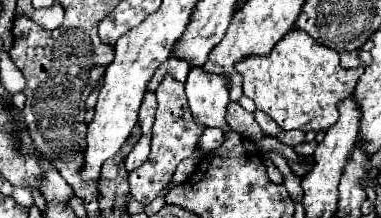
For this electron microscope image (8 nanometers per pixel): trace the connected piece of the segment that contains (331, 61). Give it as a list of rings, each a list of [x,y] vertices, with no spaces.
[[[289,30],[271,50],[269,56],[249,56],[235,64],[235,70],[243,78],[243,92],[247,98],[251,98],[257,106],[257,110],[269,114],[283,130],[301,130],[301,132],[325,132],[331,128],[337,118],[337,104],[353,94],[353,88],[361,76],[361,68],[345,70],[339,66],[339,54],[317,44],[307,32],[303,30]]]

